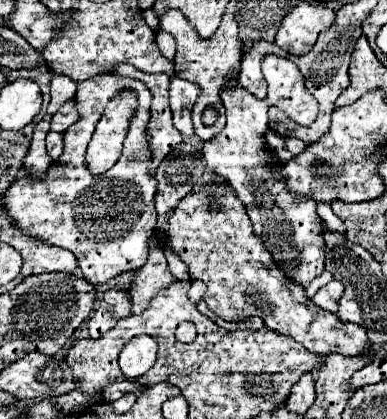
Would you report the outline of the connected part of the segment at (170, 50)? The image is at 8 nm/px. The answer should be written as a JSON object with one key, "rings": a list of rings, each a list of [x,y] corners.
{"rings":[[[159,30],[156,34],[156,41],[162,41],[162,46],[160,46],[160,52],[166,59],[174,59],[174,55],[176,55],[176,39],[170,35],[170,33],[166,33],[166,31]]]}

